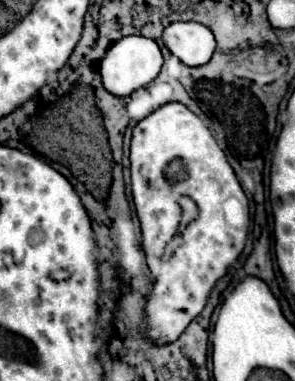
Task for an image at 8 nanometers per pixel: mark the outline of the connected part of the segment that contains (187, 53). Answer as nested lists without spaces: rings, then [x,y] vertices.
[[[172,22],[164,28],[162,42],[186,66],[206,64],[216,48],[210,28],[198,22]]]

